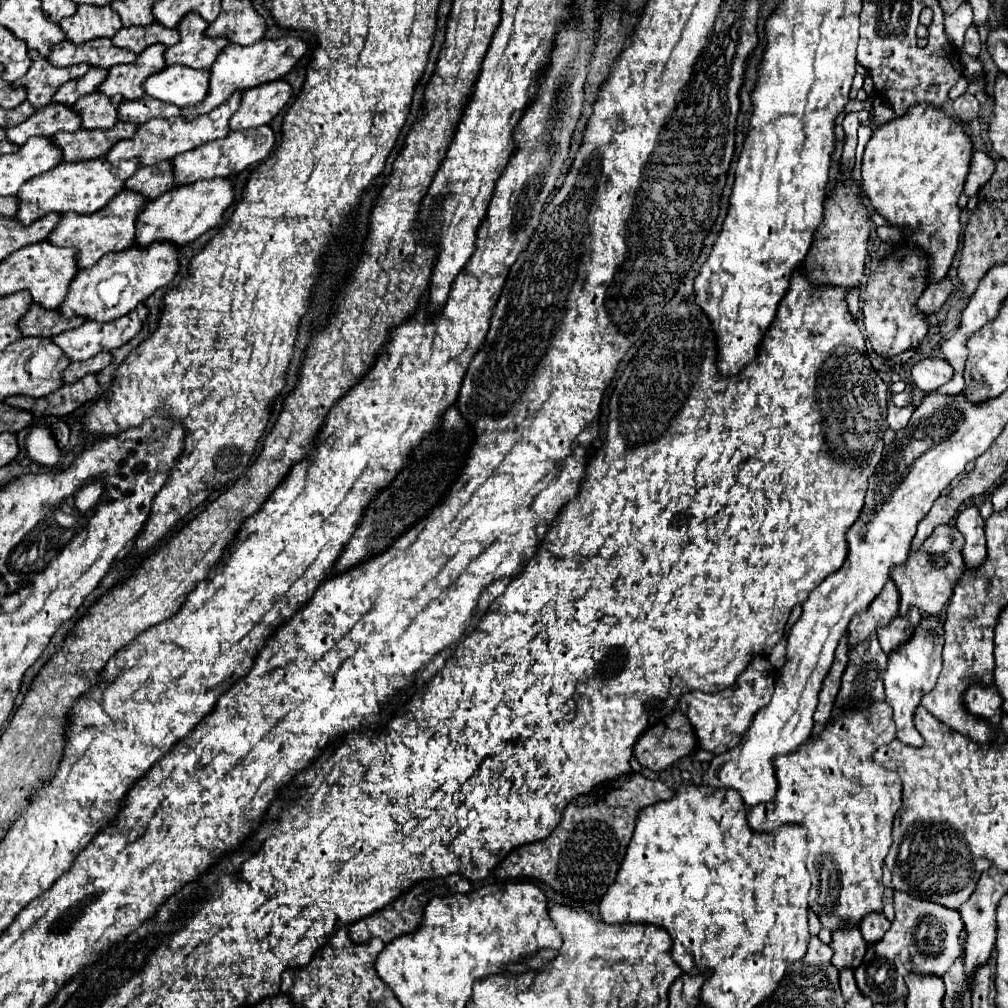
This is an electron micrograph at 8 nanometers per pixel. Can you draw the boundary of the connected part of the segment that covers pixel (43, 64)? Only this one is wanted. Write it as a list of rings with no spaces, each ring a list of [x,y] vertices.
[[[29,50],[29,58],[31,58],[31,68],[23,76],[23,80],[15,82],[15,86],[23,86],[27,90],[29,104],[35,110],[39,110],[49,104],[57,88],[67,80],[71,80],[71,76],[69,76],[69,68],[55,68],[41,54],[33,50]]]

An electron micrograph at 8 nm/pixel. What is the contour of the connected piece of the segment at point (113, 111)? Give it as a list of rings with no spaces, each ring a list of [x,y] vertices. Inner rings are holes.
[[[91,92],[73,104],[73,110],[81,116],[83,130],[111,128],[117,122],[117,106],[101,92]]]

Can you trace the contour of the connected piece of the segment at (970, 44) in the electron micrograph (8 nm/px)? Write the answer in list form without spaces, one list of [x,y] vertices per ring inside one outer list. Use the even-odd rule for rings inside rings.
[[[969,26],[967,32],[965,32],[963,52],[965,52],[965,54],[971,54],[971,56],[977,56],[977,54],[979,54],[979,48],[981,48],[981,42],[979,42],[977,28],[975,28],[975,26]]]

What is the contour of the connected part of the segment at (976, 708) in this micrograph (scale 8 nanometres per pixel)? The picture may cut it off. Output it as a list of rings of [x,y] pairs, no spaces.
[[[973,684],[973,688],[965,690],[965,708],[973,716],[981,716],[983,720],[999,726],[1001,722],[1001,694],[995,686],[985,688],[983,684]]]

